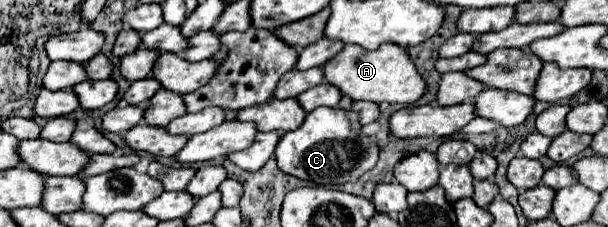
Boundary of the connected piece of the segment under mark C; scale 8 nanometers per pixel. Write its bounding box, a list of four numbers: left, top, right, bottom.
[275,107,379,185]

